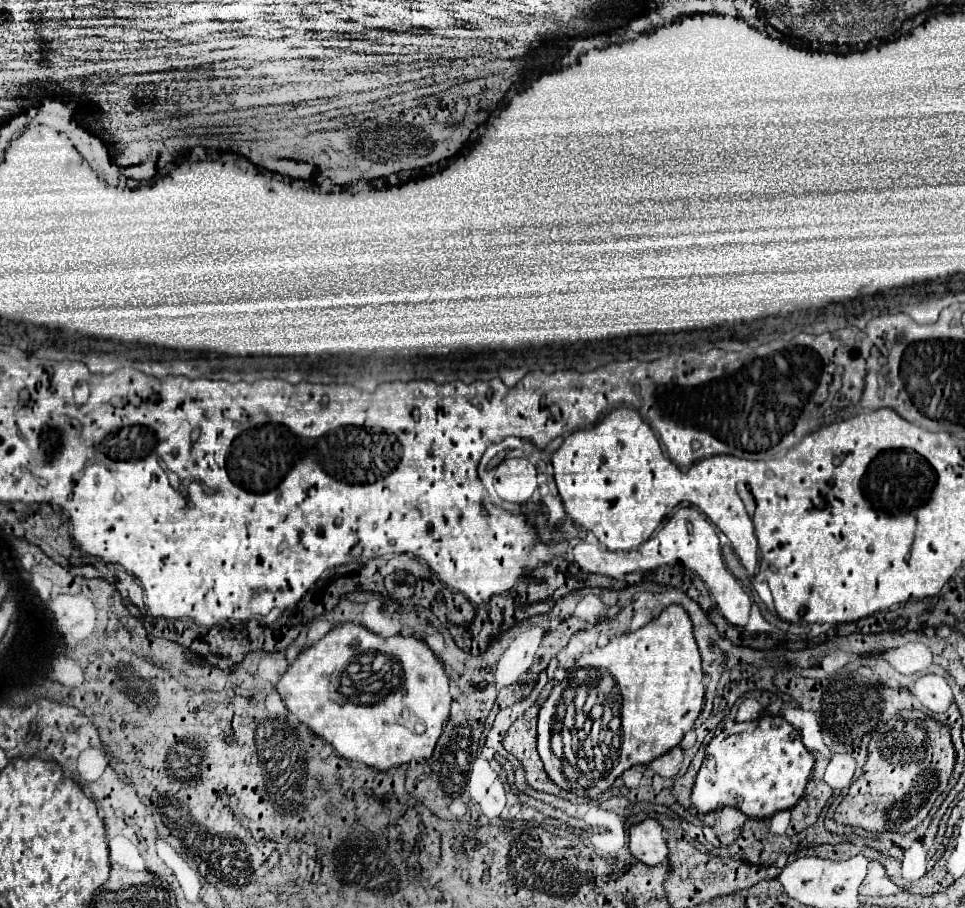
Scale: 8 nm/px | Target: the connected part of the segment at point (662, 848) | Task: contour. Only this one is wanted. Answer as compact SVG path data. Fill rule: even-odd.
M646 818L630 828L630 854L646 866L656 866L668 858L664 828L654 818Z

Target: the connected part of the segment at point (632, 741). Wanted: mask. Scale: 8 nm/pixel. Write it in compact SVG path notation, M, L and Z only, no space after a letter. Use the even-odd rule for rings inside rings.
M670 604L658 618L636 632L612 638L604 648L596 648L598 662L616 664L616 684L622 696L622 746L616 768L608 778L598 780L612 786L614 780L636 764L650 764L680 744L684 734L694 726L704 704L704 672L700 666L700 652L692 636L690 616L678 604Z

